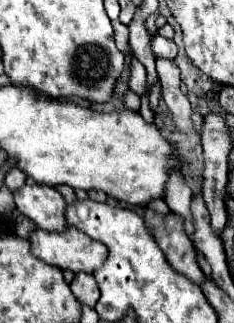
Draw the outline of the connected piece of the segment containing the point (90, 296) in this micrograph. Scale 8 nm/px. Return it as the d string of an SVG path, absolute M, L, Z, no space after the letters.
M79 272L75 274L75 280L71 282L71 292L75 294L75 298L81 302L81 304L87 304L87 306L95 306L97 300L99 300L99 288L97 288L97 282L91 274L85 274L85 272Z

